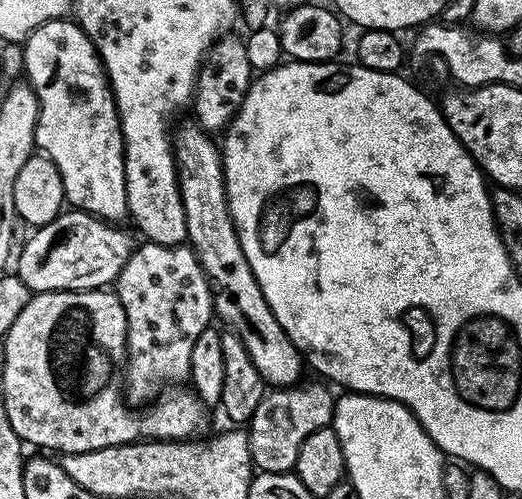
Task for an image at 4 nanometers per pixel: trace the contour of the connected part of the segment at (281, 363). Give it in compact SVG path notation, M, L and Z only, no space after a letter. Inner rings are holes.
M190 122L180 131L178 128L173 135L175 167L179 170L181 201L185 205L187 243L199 258L208 283L213 285L214 314L218 318L220 315L224 323L222 326L234 331L243 342L264 384L272 388L298 384L301 379L299 374L305 371L305 359L293 341L289 341L285 329L281 329L273 309L269 309L269 301L265 301L261 293L261 285L257 285L257 277L253 277L249 261L245 261L245 253L241 249L241 241L227 204L220 144L216 140L214 143L211 140L214 138L198 122Z

